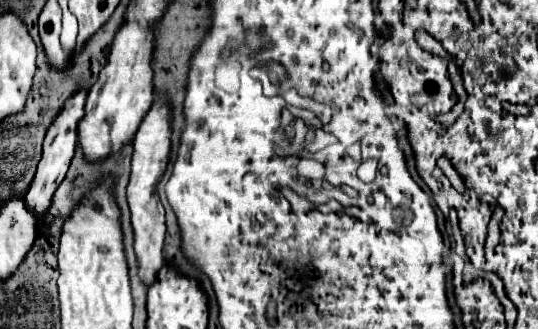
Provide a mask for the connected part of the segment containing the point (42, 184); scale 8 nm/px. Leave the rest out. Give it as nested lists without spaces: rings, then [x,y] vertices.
[[[77,92],[69,104],[65,104],[63,112],[55,118],[55,122],[51,124],[51,128],[47,130],[45,142],[43,142],[43,156],[41,162],[37,166],[37,174],[25,194],[25,206],[33,212],[35,220],[37,220],[37,228],[41,226],[41,222],[45,220],[45,212],[49,212],[49,200],[53,198],[53,192],[59,188],[61,180],[67,174],[67,168],[71,164],[71,158],[75,154],[75,144],[77,144],[77,122],[83,118],[83,106],[85,106],[85,96],[87,92]]]

